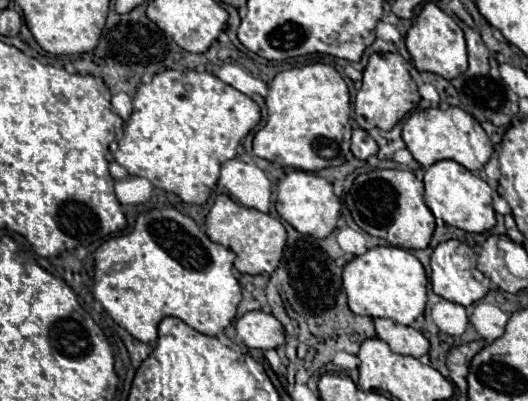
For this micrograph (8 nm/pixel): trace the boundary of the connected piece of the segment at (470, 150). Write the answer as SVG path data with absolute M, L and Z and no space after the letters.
M450 107L446 111L440 111L440 109L414 111L408 117L408 121L404 123L402 139L408 147L408 151L412 153L412 157L424 169L428 169L436 161L452 159L470 171L480 171L494 151L492 143L490 143L488 135L484 133L484 129L480 127L480 123L472 115L462 111L460 107Z

